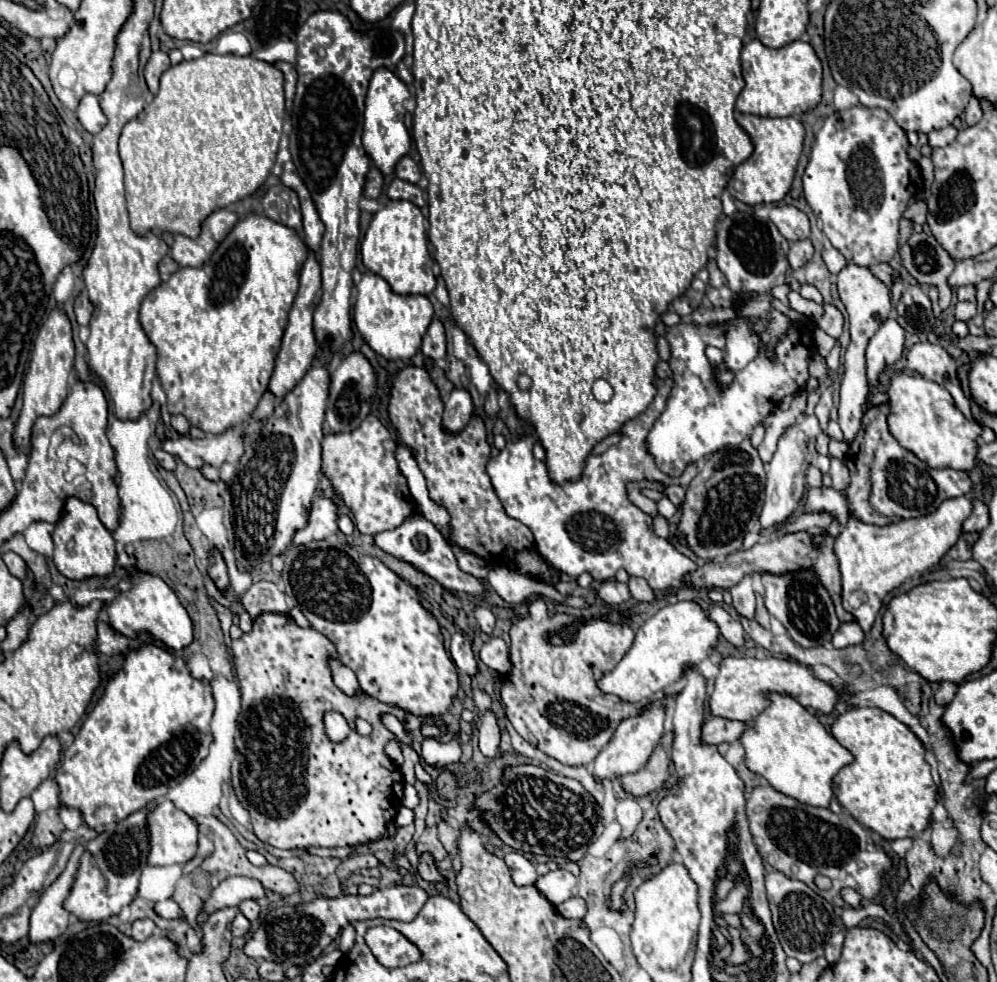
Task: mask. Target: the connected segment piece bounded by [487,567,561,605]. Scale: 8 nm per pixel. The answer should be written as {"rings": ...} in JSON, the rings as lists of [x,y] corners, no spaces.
{"rings":[[[493,567],[487,575],[487,583],[497,591],[497,595],[507,601],[509,605],[519,605],[523,601],[527,601],[533,595],[541,595],[541,597],[549,597],[549,599],[561,599],[561,595],[555,591],[555,587],[525,577],[515,569],[509,567]]]}

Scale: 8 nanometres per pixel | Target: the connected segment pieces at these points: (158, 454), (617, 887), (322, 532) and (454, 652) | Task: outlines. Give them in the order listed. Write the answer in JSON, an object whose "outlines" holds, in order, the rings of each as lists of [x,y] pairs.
{"outlines":[[[[157,449],[153,455],[155,455],[155,459],[159,461],[159,465],[161,465],[163,469],[167,469],[167,471],[173,471],[173,469],[175,469],[175,459],[173,459],[173,455],[165,453],[163,449]]],[[[617,879],[611,887],[611,907],[613,909],[623,909],[625,903],[623,903],[623,891],[627,887],[627,879]]],[[[315,497],[309,511],[309,521],[303,529],[295,531],[293,545],[305,545],[315,539],[325,539],[333,533],[337,533],[337,507],[331,499]]],[[[455,633],[451,639],[451,659],[457,665],[457,669],[469,673],[471,677],[477,673],[477,663],[471,659],[471,641],[463,633]]]]}

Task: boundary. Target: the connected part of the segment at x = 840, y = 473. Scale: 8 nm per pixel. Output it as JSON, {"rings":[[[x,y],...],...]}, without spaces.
{"rings":[[[831,459],[831,471],[829,471],[831,479],[833,479],[833,487],[835,489],[843,489],[849,481],[849,471],[847,467],[843,465],[841,459]]]}

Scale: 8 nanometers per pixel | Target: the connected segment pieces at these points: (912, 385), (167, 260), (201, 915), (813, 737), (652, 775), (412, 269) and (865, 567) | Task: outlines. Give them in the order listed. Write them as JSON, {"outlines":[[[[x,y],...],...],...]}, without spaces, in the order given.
{"outlines":[[[[895,373],[889,379],[887,395],[891,409],[887,415],[887,425],[889,433],[899,441],[899,445],[909,449],[923,463],[935,469],[953,467],[969,471],[975,465],[977,437],[981,435],[981,425],[963,417],[943,385],[927,381],[921,375]]],[[[167,255],[167,257],[163,257],[161,261],[159,261],[159,273],[161,273],[161,277],[163,277],[163,281],[171,275],[171,273],[175,273],[179,269],[179,265]]],[[[229,877],[211,891],[203,909],[197,913],[197,923],[203,925],[207,917],[219,909],[239,905],[245,899],[261,899],[261,897],[265,897],[261,881],[255,881],[251,877]]],[[[767,693],[767,699],[769,699],[769,705],[763,709],[763,713],[759,713],[755,717],[753,725],[747,727],[743,731],[743,735],[739,737],[739,741],[745,749],[747,769],[765,777],[769,781],[769,785],[783,795],[795,797],[797,801],[803,801],[813,807],[827,807],[833,797],[831,781],[841,767],[845,767],[853,761],[853,755],[845,747],[841,747],[833,739],[833,735],[819,723],[819,719],[815,715],[811,715],[803,705],[799,705],[793,697],[787,697],[781,693]]],[[[663,733],[659,743],[655,745],[647,765],[643,769],[639,769],[639,773],[621,777],[623,791],[629,795],[635,795],[635,797],[643,797],[655,789],[661,789],[669,777],[667,751],[671,749],[671,745],[673,745],[673,733]]],[[[389,201],[371,219],[361,243],[363,265],[383,277],[397,295],[431,295],[437,279],[433,275],[433,259],[427,249],[425,217],[411,201]]],[[[957,497],[947,499],[943,505],[919,519],[901,519],[897,523],[877,527],[867,525],[851,517],[847,527],[835,537],[835,555],[841,569],[841,603],[847,613],[855,617],[861,629],[867,633],[875,621],[877,611],[883,605],[883,597],[899,587],[905,579],[933,569],[945,553],[957,543],[961,535],[961,523],[971,513],[971,499]]]]}

